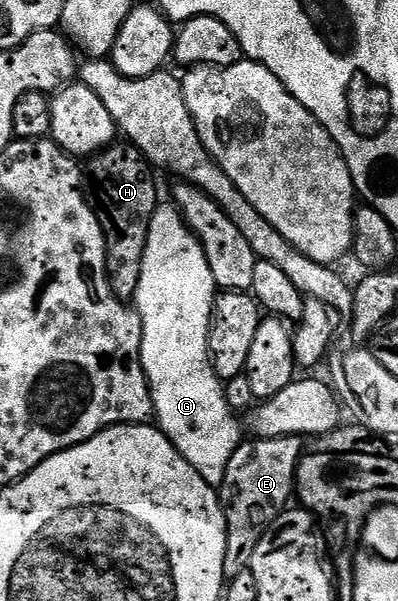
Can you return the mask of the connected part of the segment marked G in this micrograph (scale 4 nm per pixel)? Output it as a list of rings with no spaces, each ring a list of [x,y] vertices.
[[[160,204],[155,207],[149,220],[149,236],[145,244],[145,256],[141,264],[141,280],[133,299],[134,309],[143,322],[143,346],[141,360],[147,383],[151,389],[151,399],[155,409],[153,418],[158,429],[177,448],[177,452],[187,455],[189,464],[209,485],[222,486],[229,460],[233,452],[244,441],[245,435],[239,431],[236,411],[229,408],[223,391],[224,383],[215,374],[211,366],[211,314],[215,310],[217,287],[209,260],[203,251],[203,245],[191,231],[186,219],[174,204]]]

